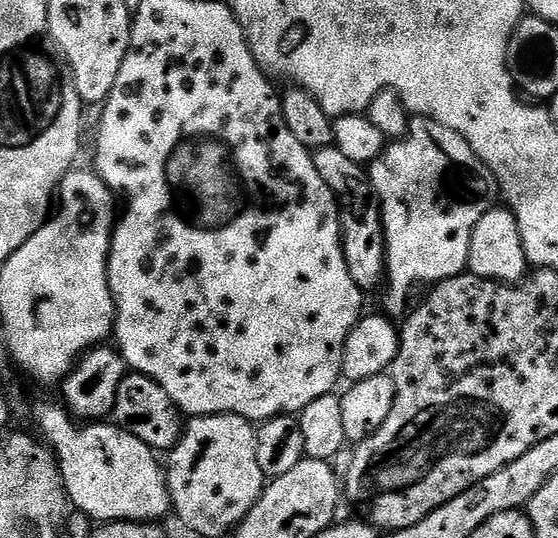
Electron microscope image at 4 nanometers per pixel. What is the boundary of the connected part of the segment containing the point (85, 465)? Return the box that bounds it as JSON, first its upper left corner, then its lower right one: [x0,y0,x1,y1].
[35,402,172,522]

